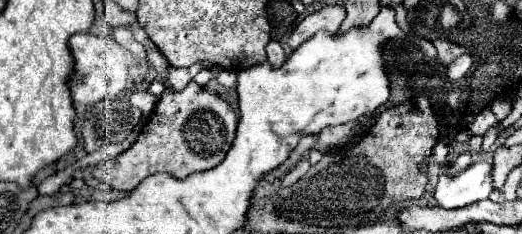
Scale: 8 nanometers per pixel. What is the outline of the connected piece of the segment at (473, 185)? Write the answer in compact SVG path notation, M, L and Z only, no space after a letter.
M473 163L455 177L441 175L433 191L433 197L443 209L459 209L463 205L487 199L493 191L491 165Z

